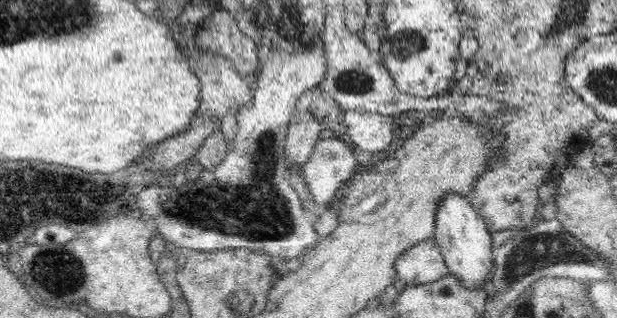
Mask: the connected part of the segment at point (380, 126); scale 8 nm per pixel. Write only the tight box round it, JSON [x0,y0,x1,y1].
[342,110,401,154]

